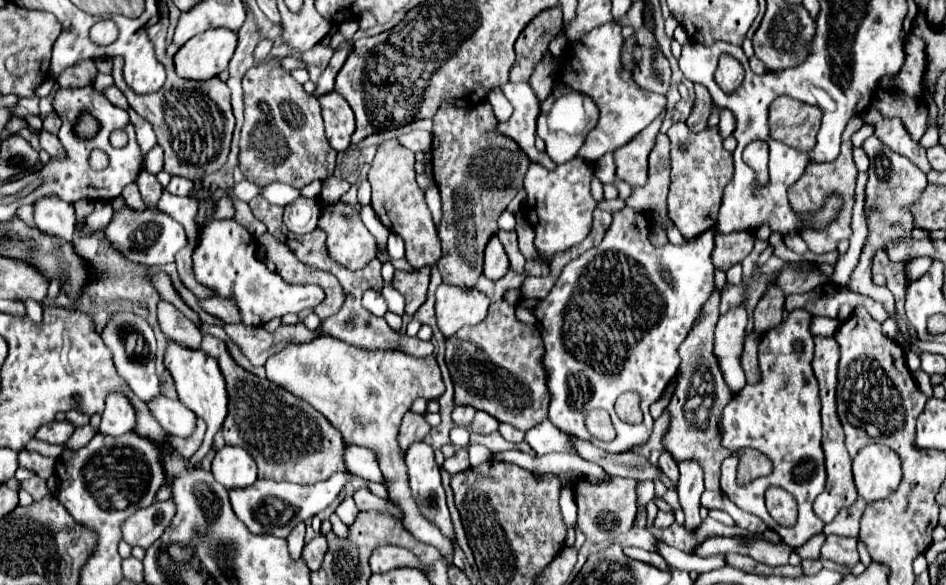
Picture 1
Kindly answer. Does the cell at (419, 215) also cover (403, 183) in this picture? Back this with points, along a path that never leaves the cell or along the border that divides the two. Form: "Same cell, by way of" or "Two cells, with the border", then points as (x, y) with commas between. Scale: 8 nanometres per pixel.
Same cell, by way of (400, 204)

